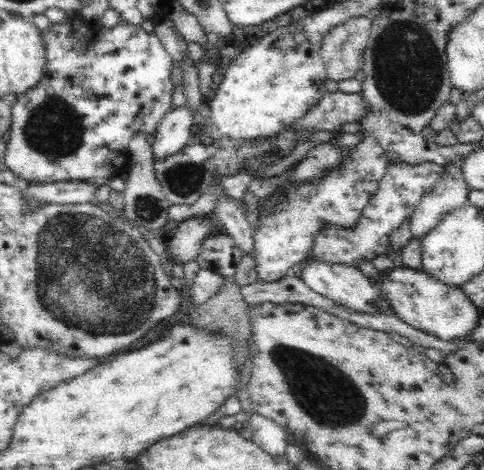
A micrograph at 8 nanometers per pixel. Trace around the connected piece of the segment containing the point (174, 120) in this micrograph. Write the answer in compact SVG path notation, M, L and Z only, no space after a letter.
M186 103L170 107L160 119L153 134L155 141L151 147L154 158L159 159L176 154L193 141L193 125L194 111Z

